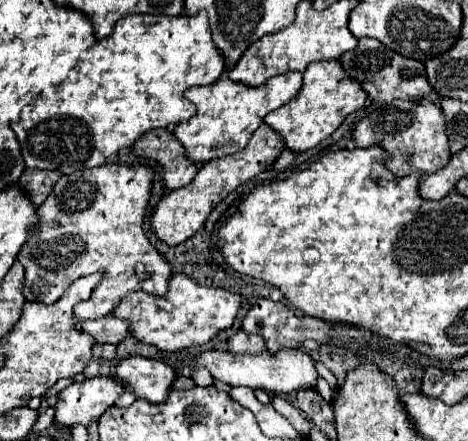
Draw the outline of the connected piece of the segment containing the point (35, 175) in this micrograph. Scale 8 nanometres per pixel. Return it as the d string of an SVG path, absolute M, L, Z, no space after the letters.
M24 170L20 180L26 186L26 190L30 192L28 196L34 198L32 202L40 206L46 200L46 196L50 194L50 190L56 186L60 176L62 176L62 172L58 172L58 170Z

